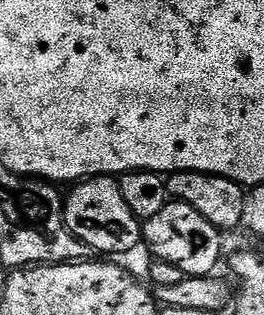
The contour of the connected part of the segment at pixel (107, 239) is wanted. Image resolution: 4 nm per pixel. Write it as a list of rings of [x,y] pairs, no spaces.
[[[91,177],[69,188],[70,196],[64,199],[64,222],[75,239],[87,243],[96,253],[106,257],[118,257],[143,242],[143,224],[128,209],[114,177]]]

